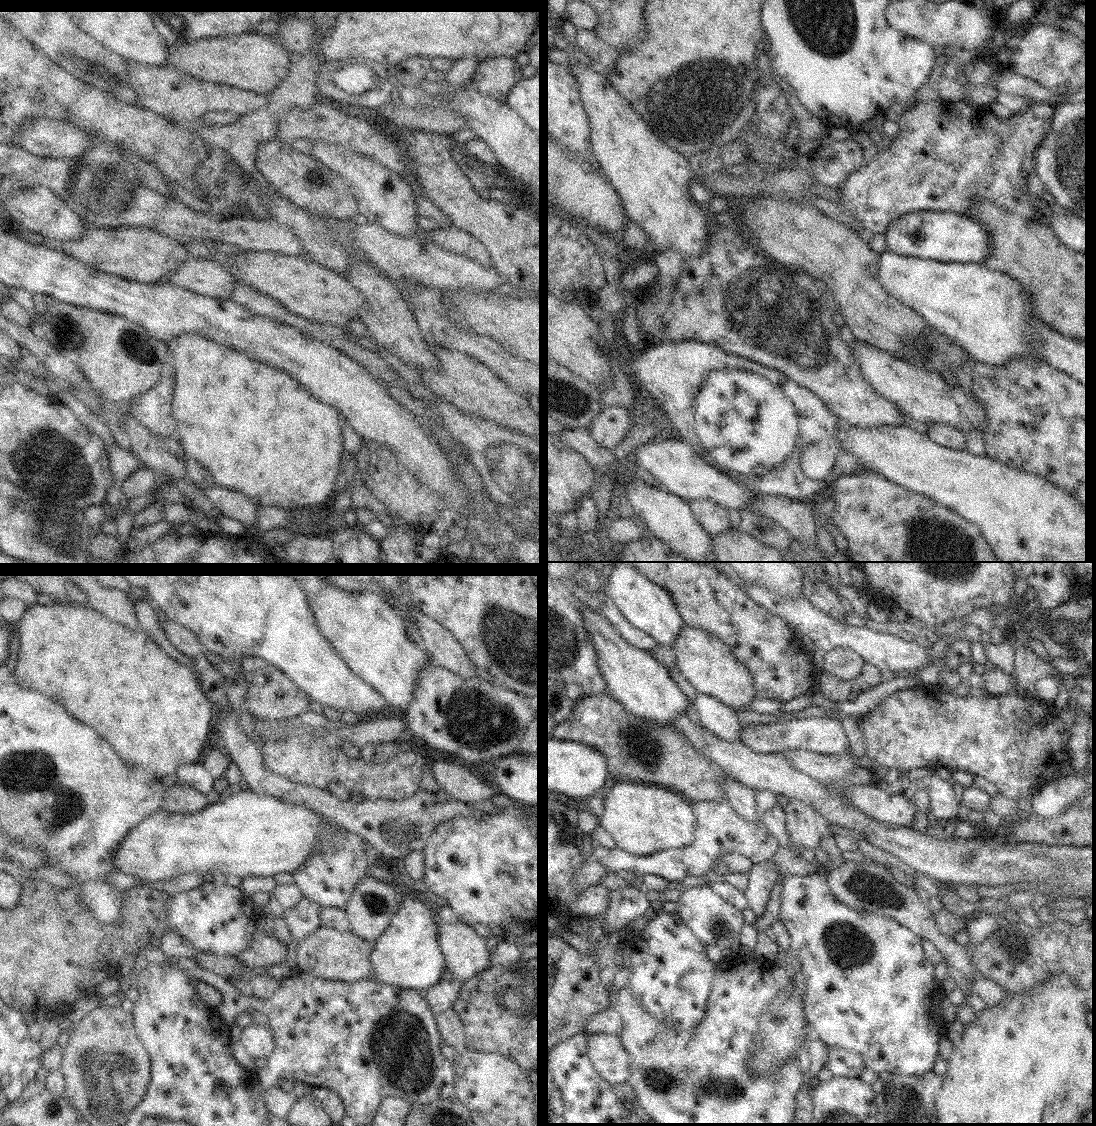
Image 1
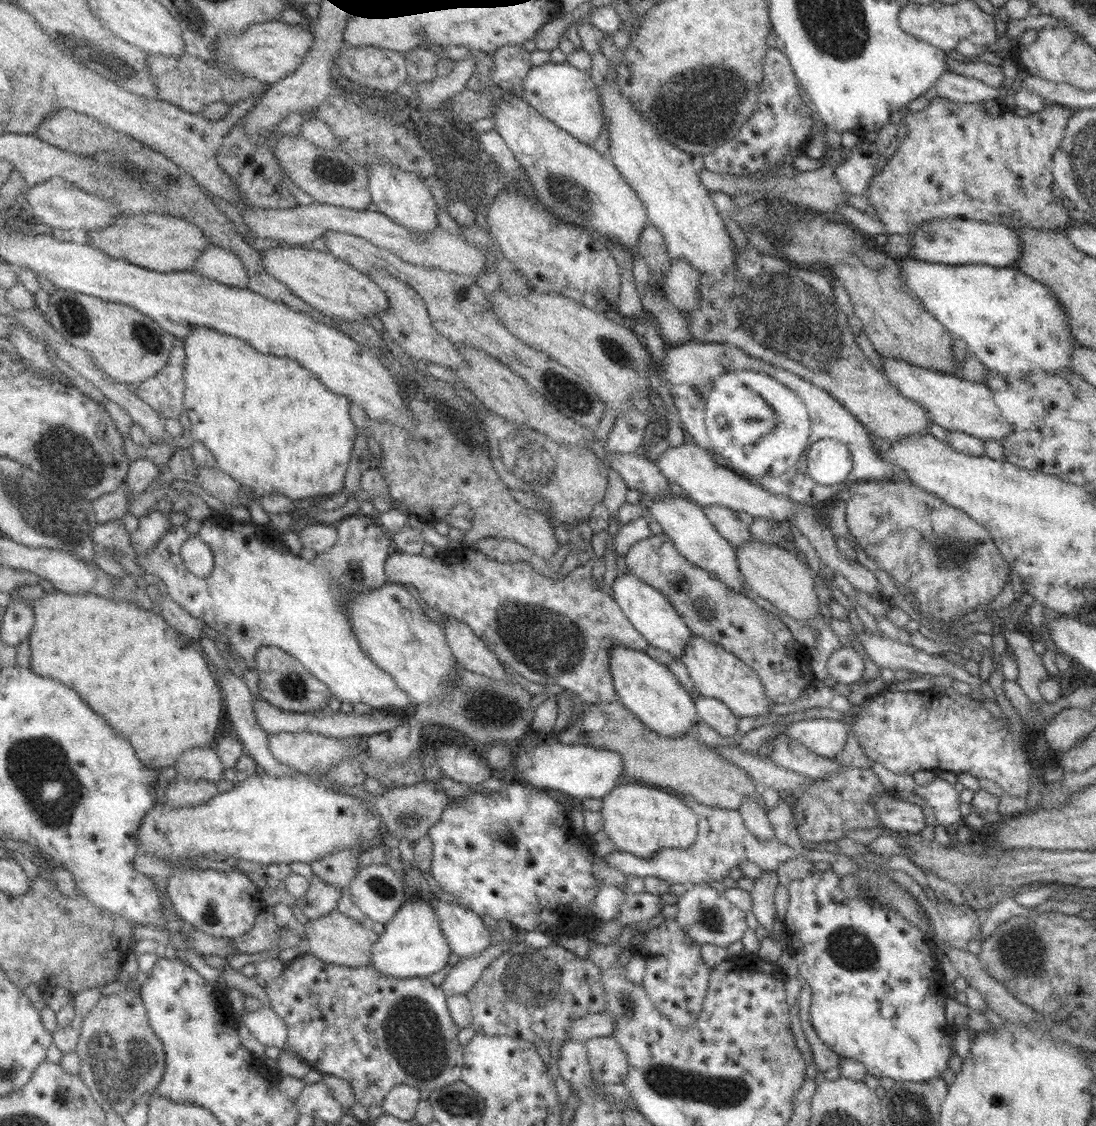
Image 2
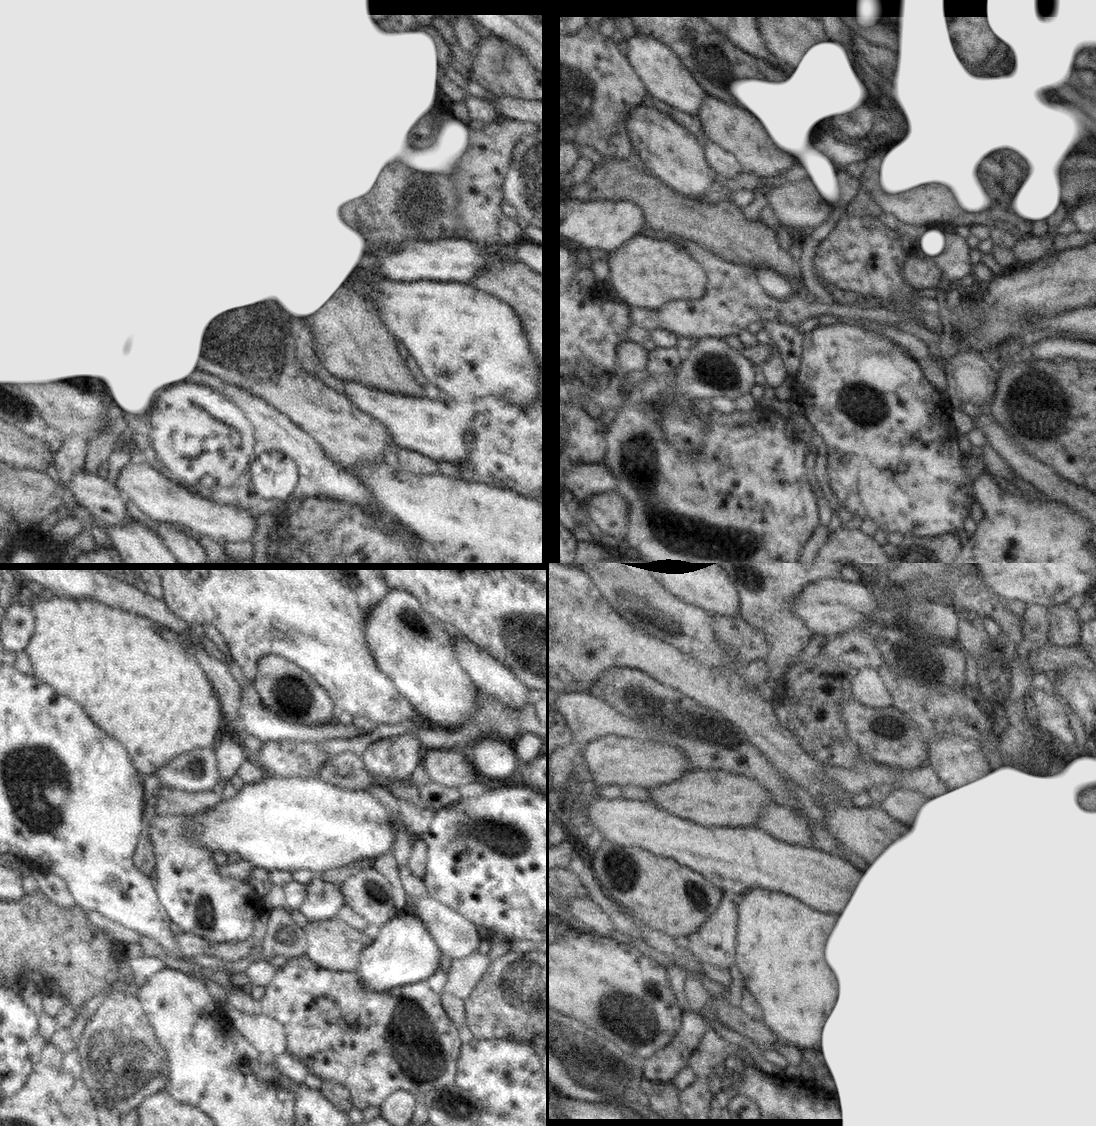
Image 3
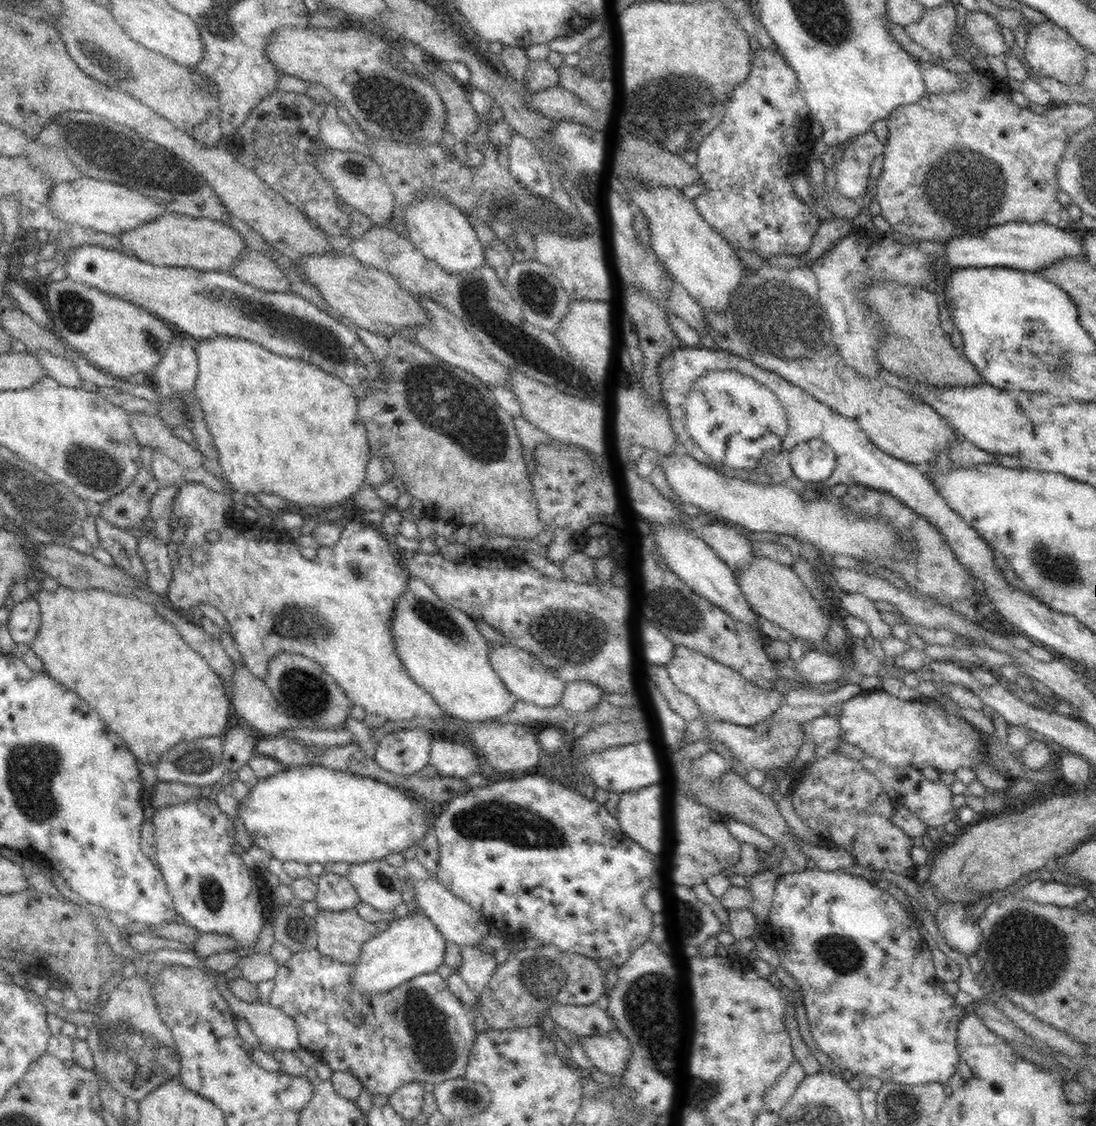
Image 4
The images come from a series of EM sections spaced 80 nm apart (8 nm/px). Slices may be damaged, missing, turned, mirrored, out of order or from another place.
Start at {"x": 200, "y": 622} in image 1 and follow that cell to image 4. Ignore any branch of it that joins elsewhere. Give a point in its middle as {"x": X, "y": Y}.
{"x": 255, "y": 574}

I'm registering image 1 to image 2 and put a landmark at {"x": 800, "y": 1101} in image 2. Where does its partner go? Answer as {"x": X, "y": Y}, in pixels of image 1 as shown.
{"x": 796, "y": 1097}

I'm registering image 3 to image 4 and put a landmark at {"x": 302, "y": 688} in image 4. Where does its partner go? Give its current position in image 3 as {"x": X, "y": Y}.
{"x": 293, "y": 694}

